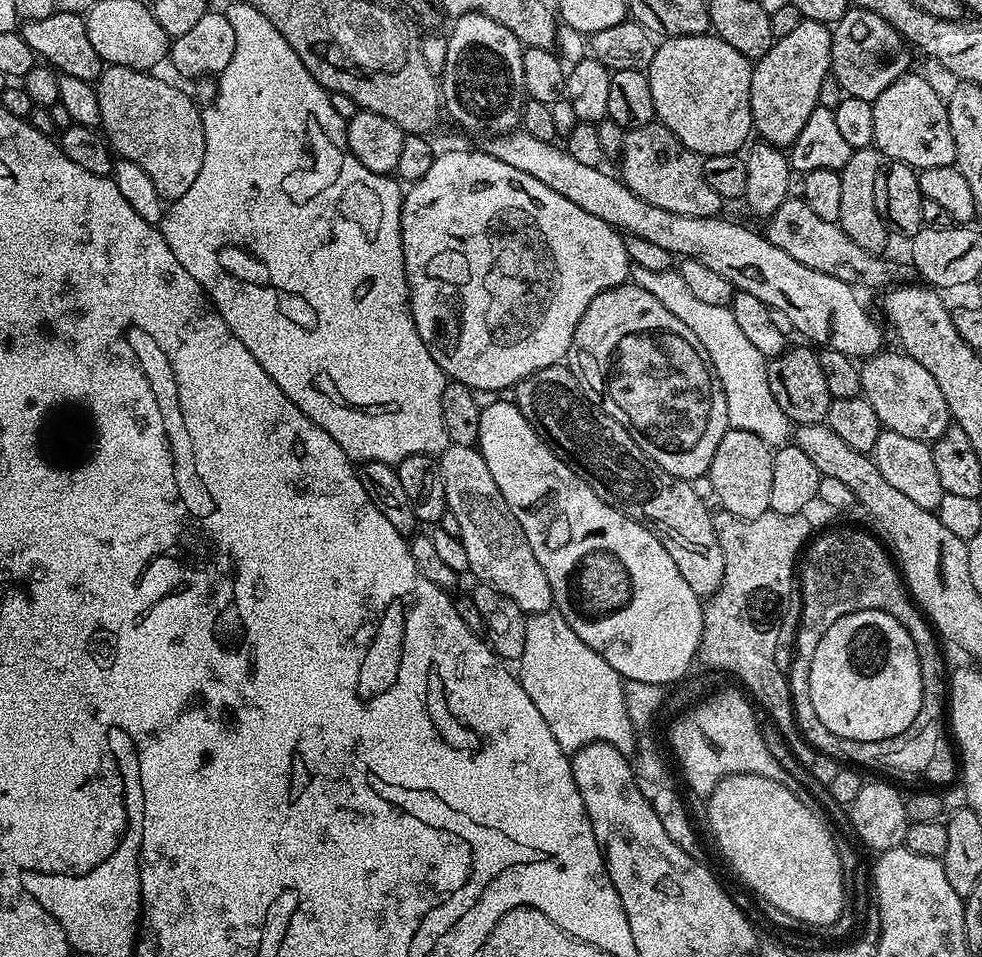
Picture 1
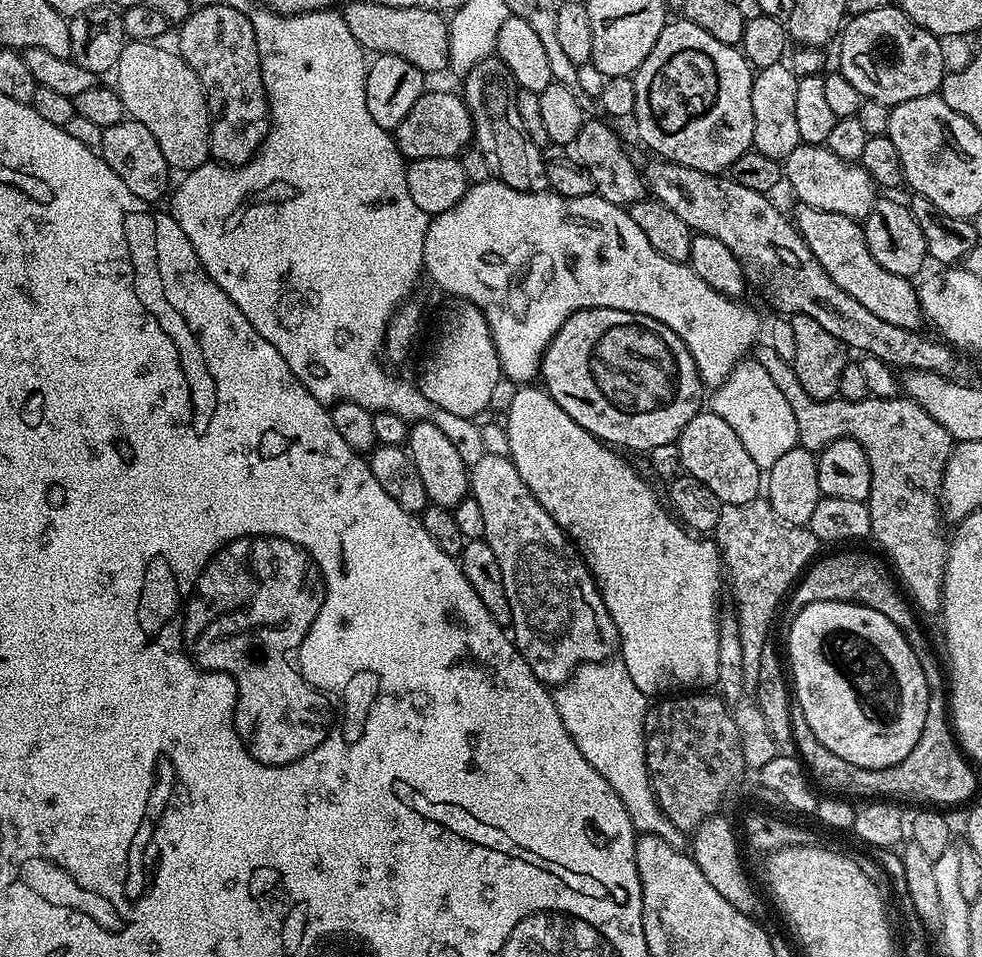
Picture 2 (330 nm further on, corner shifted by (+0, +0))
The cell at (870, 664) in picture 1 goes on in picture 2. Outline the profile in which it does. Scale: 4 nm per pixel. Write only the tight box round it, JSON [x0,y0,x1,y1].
[786,602,928,770]

